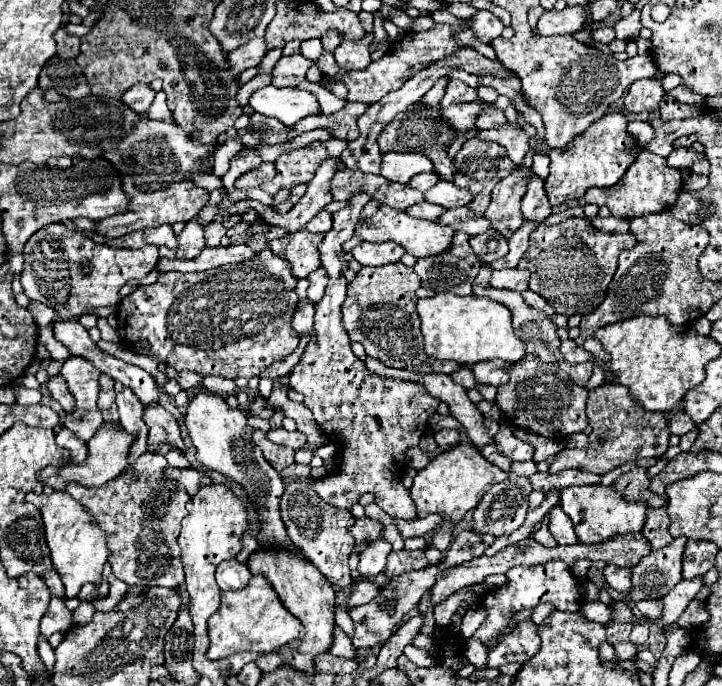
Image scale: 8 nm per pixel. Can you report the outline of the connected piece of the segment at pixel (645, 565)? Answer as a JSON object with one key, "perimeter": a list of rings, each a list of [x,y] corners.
{"perimeter":[[[685,537],[675,539],[671,545],[643,557],[633,571],[633,589],[629,591],[631,601],[663,599],[681,581],[681,555]]]}

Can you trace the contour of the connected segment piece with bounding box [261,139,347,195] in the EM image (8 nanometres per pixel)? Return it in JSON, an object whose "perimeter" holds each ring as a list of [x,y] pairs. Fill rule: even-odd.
{"perimeter":[[[329,139],[329,141],[323,141],[323,143],[315,141],[315,143],[309,143],[303,149],[295,149],[295,151],[285,153],[275,161],[275,167],[277,167],[275,179],[263,183],[261,189],[275,195],[283,187],[291,189],[299,183],[309,183],[311,177],[315,175],[317,167],[325,159],[339,157],[345,151],[345,147],[347,147],[347,141]]]}

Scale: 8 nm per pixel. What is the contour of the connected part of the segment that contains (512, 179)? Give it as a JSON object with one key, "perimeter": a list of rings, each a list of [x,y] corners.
{"perimeter":[[[513,171],[505,179],[501,179],[491,193],[491,203],[483,215],[491,221],[491,227],[499,231],[505,239],[509,239],[523,223],[521,197],[527,191],[527,177],[529,171]]]}

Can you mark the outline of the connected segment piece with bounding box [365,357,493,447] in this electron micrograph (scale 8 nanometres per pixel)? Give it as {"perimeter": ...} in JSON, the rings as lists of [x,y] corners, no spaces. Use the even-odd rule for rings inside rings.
{"perimeter":[[[367,357],[365,361],[367,369],[371,369],[371,373],[381,375],[381,377],[391,377],[391,379],[399,379],[399,381],[413,381],[419,383],[427,389],[427,393],[439,401],[445,401],[451,409],[451,415],[467,429],[467,437],[471,439],[471,443],[475,447],[483,447],[493,443],[493,437],[489,437],[485,433],[483,427],[483,417],[477,411],[475,403],[469,401],[467,391],[453,383],[453,379],[449,375],[437,375],[437,373],[415,373],[415,371],[405,371],[405,369],[389,369],[379,361],[373,361],[371,357]]]}

